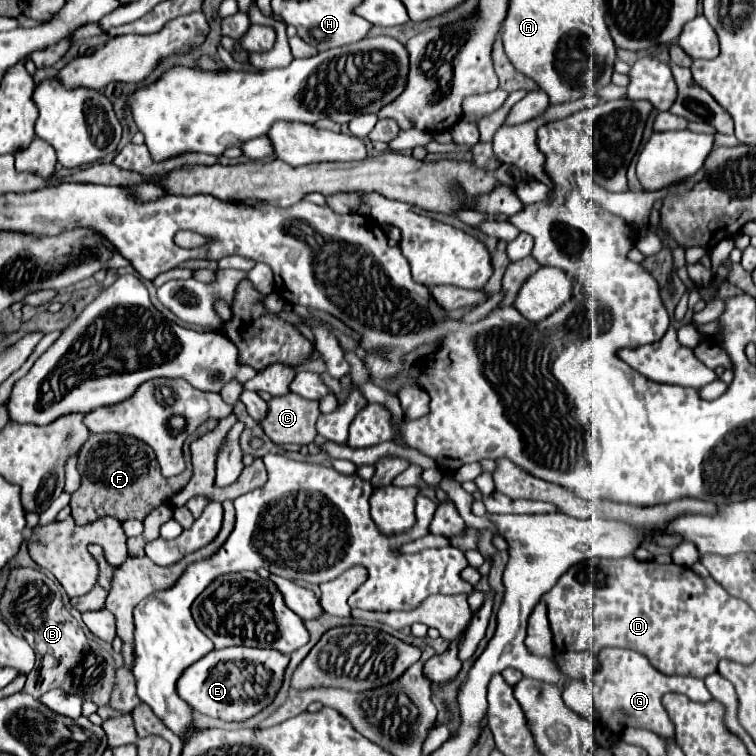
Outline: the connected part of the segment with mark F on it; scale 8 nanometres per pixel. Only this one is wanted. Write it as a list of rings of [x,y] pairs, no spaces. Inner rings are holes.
[[[91,434],[79,450],[77,470],[81,472],[81,486],[77,492],[71,494],[71,502],[69,502],[73,510],[73,520],[77,524],[87,524],[91,520],[97,520],[99,516],[115,516],[119,520],[125,518],[143,520],[151,510],[165,504],[175,492],[179,492],[189,482],[191,478],[189,442],[193,438],[195,436],[191,434],[185,440],[187,468],[179,476],[163,478],[155,454],[145,442],[125,434]]]

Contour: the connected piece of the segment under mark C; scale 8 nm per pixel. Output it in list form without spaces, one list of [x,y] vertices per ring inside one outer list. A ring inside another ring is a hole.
[[[285,394],[267,402],[267,416],[259,426],[277,444],[311,444],[317,436],[317,418],[319,402],[305,400],[299,394]]]

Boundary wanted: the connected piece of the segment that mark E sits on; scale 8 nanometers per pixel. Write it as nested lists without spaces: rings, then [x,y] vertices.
[[[229,646],[221,650],[211,650],[207,656],[185,668],[183,676],[179,676],[177,680],[177,694],[195,712],[225,722],[241,722],[255,716],[273,702],[287,664],[287,654],[267,648]]]

